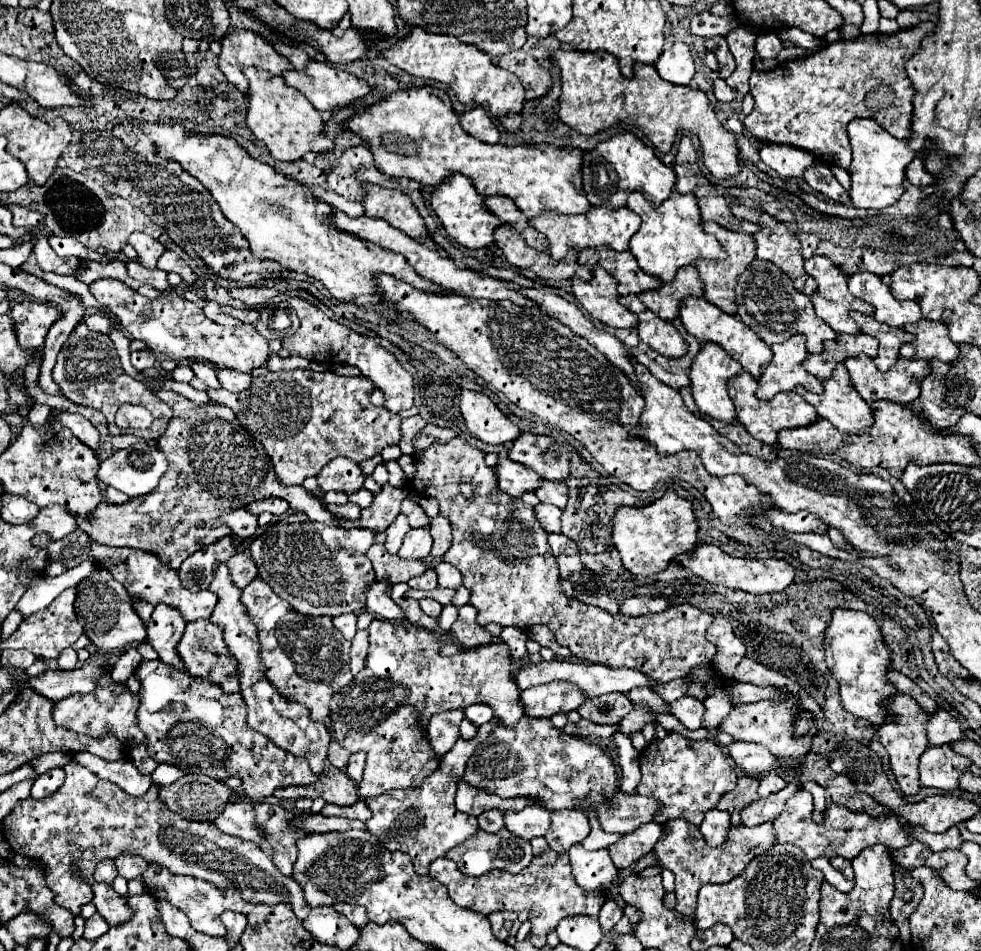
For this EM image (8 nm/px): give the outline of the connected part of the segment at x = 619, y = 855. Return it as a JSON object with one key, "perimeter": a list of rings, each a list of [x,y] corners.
{"perimeter":[[[646,823],[638,831],[626,833],[614,847],[610,847],[610,856],[619,870],[629,868],[640,857],[654,849],[660,839],[662,827],[658,823]]]}

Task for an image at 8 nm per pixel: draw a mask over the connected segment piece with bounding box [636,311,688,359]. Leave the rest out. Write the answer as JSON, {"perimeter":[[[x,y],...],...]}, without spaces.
{"perimeter":[[[644,311],[638,315],[638,333],[640,339],[650,345],[654,351],[658,351],[664,357],[682,357],[688,351],[688,343],[680,337],[676,327],[672,323],[666,323],[664,319],[658,319],[658,315]]]}

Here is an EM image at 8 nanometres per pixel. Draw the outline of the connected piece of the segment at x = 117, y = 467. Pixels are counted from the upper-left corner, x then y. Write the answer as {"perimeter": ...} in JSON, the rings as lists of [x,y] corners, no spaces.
{"perimeter":[[[138,443],[104,459],[100,463],[98,479],[108,487],[120,489],[128,497],[138,497],[158,487],[166,467],[168,461],[162,451],[146,443]]]}

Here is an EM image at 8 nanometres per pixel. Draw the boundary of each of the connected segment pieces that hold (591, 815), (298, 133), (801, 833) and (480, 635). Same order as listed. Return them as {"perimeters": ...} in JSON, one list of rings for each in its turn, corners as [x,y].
{"perimeters":[[[[584,811],[586,813],[586,817],[588,817],[588,821],[590,821],[590,835],[582,841],[582,845],[586,847],[586,849],[602,849],[602,847],[610,847],[610,845],[614,845],[622,835],[620,833],[606,833],[606,831],[602,831],[602,827],[600,827],[600,823],[598,823],[598,813],[596,811]]],[[[246,67],[244,75],[250,81],[250,91],[246,95],[248,99],[248,117],[246,123],[250,131],[256,135],[258,141],[262,141],[270,155],[278,161],[298,161],[306,153],[330,153],[334,149],[332,137],[324,131],[324,119],[322,113],[314,109],[314,105],[296,89],[288,87],[282,77],[274,79],[268,75],[268,71],[258,71],[256,67]]],[[[798,789],[798,793],[786,801],[782,815],[772,823],[776,841],[792,843],[792,845],[800,847],[810,861],[816,859],[818,855],[826,855],[828,859],[832,859],[834,855],[854,859],[862,849],[876,845],[876,843],[898,849],[898,847],[904,847],[910,839],[918,839],[920,843],[926,843],[932,851],[958,849],[962,843],[962,837],[956,827],[950,827],[950,831],[946,831],[946,833],[928,833],[928,831],[922,831],[922,827],[912,827],[912,833],[906,833],[904,827],[898,823],[896,815],[886,815],[886,817],[876,819],[866,813],[846,811],[846,807],[828,807],[824,815],[826,815],[824,823],[814,823],[812,821],[812,795],[804,789]]],[[[472,605],[460,607],[460,615],[456,623],[452,625],[452,633],[462,647],[476,647],[476,645],[492,641],[492,635],[476,623],[476,611]]]]}

